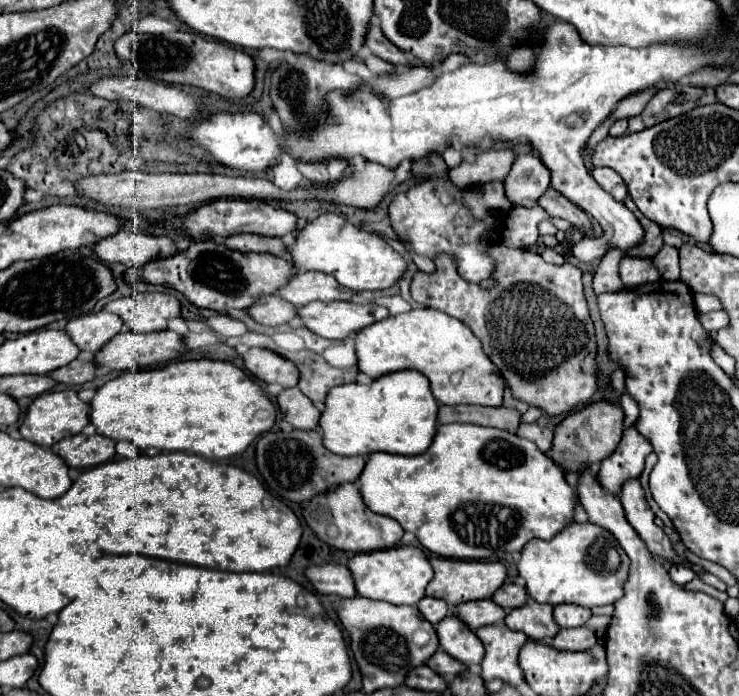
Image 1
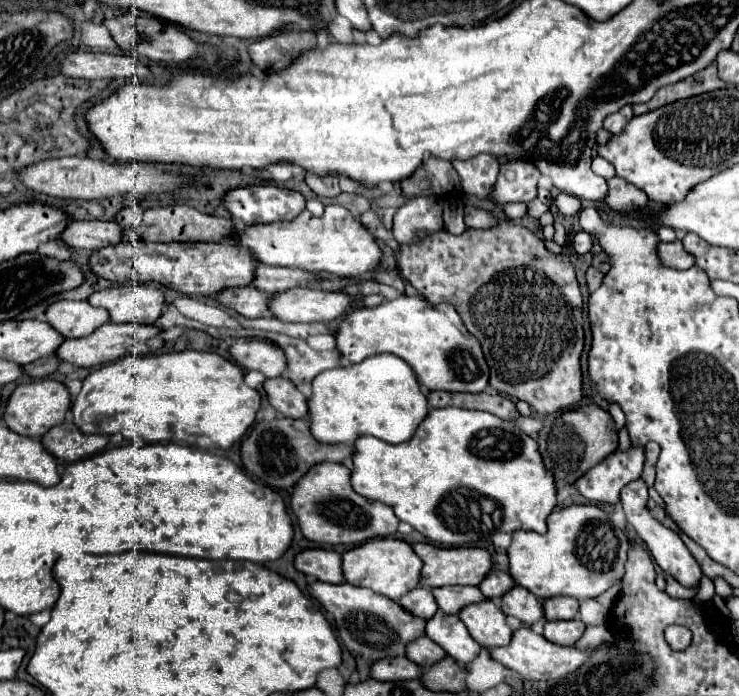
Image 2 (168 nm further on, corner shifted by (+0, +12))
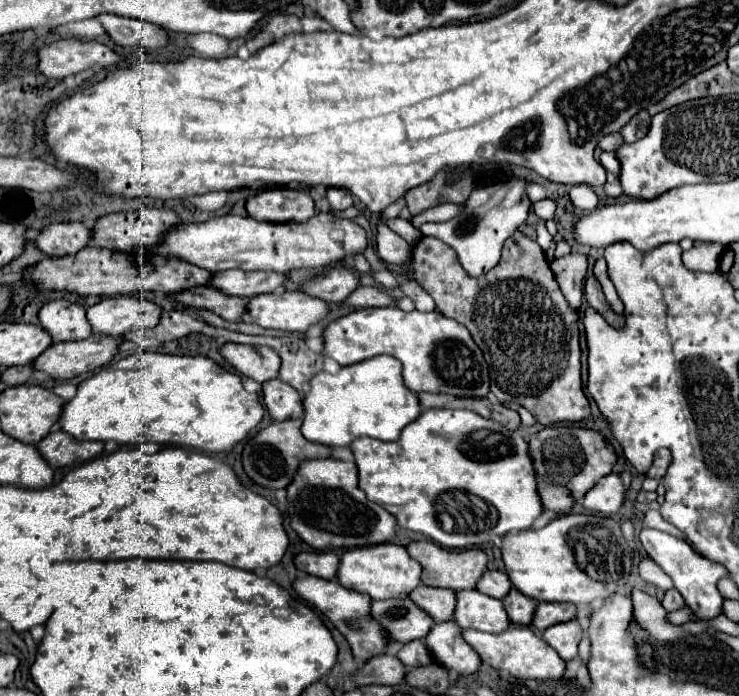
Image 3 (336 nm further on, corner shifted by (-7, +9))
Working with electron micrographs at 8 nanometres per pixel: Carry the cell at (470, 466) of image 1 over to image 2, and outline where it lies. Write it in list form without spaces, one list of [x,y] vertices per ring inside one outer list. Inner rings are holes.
[[[463,408],[431,410],[415,436],[403,444],[387,444],[373,436],[361,436],[355,442],[353,466],[351,484],[357,494],[389,504],[399,520],[409,522],[423,536],[445,546],[467,546],[479,542],[483,534],[497,530],[547,532],[547,516],[557,506],[555,480],[553,474],[545,470],[537,440],[521,432],[515,422],[505,422],[489,412]],[[497,510],[501,512],[501,524],[495,526],[491,516]]]

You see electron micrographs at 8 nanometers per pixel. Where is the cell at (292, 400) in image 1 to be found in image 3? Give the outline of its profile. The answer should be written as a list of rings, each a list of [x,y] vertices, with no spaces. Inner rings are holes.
[[[270,379],[262,385],[262,401],[272,421],[286,421],[304,415],[300,393],[280,379]]]

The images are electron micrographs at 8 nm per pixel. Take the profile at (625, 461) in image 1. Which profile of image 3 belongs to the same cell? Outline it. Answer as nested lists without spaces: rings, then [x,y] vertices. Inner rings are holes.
[[[610,473],[602,477],[584,497],[582,507],[592,513],[600,513],[604,517],[612,517],[618,513],[620,505],[624,503],[624,485],[618,473]]]

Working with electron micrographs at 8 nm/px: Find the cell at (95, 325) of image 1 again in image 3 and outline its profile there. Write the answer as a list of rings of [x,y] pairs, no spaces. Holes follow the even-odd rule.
[[[66,299],[46,303],[38,311],[38,323],[44,327],[44,331],[52,337],[54,343],[78,341],[92,335],[92,329],[86,321],[86,309]]]

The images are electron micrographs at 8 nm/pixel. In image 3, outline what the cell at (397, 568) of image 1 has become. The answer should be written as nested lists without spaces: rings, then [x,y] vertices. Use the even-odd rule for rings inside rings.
[[[384,543],[344,551],[336,577],[342,587],[366,593],[372,599],[404,599],[420,583],[420,565],[408,555],[402,545]]]

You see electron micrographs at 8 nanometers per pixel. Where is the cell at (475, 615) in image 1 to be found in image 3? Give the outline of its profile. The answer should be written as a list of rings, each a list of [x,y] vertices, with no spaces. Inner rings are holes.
[[[418,585],[416,591],[412,591],[410,599],[428,615],[432,615],[434,623],[450,621],[456,607],[456,595],[454,591],[444,591],[438,587],[426,587]]]

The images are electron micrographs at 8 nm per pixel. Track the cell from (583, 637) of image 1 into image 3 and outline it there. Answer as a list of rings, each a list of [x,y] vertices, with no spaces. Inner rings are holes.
[[[570,619],[568,623],[556,623],[544,631],[544,641],[558,651],[558,655],[566,661],[574,659],[578,655],[578,643],[582,639],[582,627],[576,619]]]

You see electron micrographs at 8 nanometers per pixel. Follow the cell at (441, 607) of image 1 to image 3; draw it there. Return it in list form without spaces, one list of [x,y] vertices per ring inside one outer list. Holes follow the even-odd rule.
[[[410,599],[372,601],[370,615],[390,641],[400,643],[424,639],[434,623],[432,617],[420,611],[420,607]]]

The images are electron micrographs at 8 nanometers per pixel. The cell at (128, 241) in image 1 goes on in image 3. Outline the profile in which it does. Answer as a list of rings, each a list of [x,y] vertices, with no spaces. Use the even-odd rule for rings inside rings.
[[[50,223],[38,231],[34,245],[50,257],[64,257],[90,245],[90,241],[92,229],[84,223]]]

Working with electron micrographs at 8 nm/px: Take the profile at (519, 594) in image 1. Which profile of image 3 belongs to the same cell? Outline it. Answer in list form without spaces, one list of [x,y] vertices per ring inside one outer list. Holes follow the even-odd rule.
[[[486,569],[484,575],[480,577],[480,581],[476,583],[476,589],[480,589],[480,593],[484,595],[502,595],[502,597],[496,597],[496,599],[504,599],[510,591],[512,583],[508,583],[508,575],[502,573],[502,571],[496,571],[496,569]]]

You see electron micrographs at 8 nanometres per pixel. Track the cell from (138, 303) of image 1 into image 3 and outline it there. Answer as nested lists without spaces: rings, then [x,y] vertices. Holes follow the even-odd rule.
[[[106,297],[100,303],[88,307],[86,319],[94,333],[122,337],[130,331],[144,331],[156,327],[162,309],[150,301],[136,297]]]

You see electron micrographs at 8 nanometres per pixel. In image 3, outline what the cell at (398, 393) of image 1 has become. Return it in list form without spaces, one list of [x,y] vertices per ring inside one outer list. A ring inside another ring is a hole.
[[[390,355],[366,359],[352,367],[342,367],[330,375],[322,371],[310,379],[310,391],[302,399],[304,419],[302,435],[320,445],[348,447],[356,437],[368,435],[380,441],[396,441],[402,427],[414,421],[420,413],[418,397],[404,387],[400,361]]]

